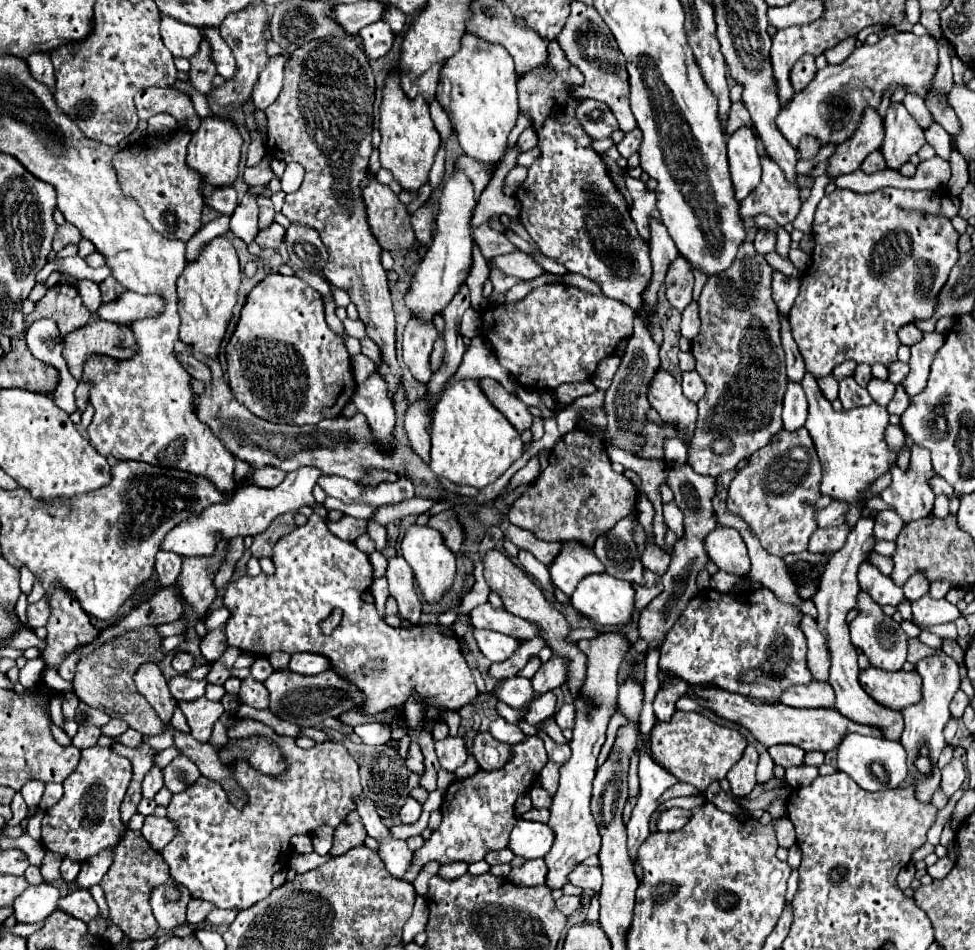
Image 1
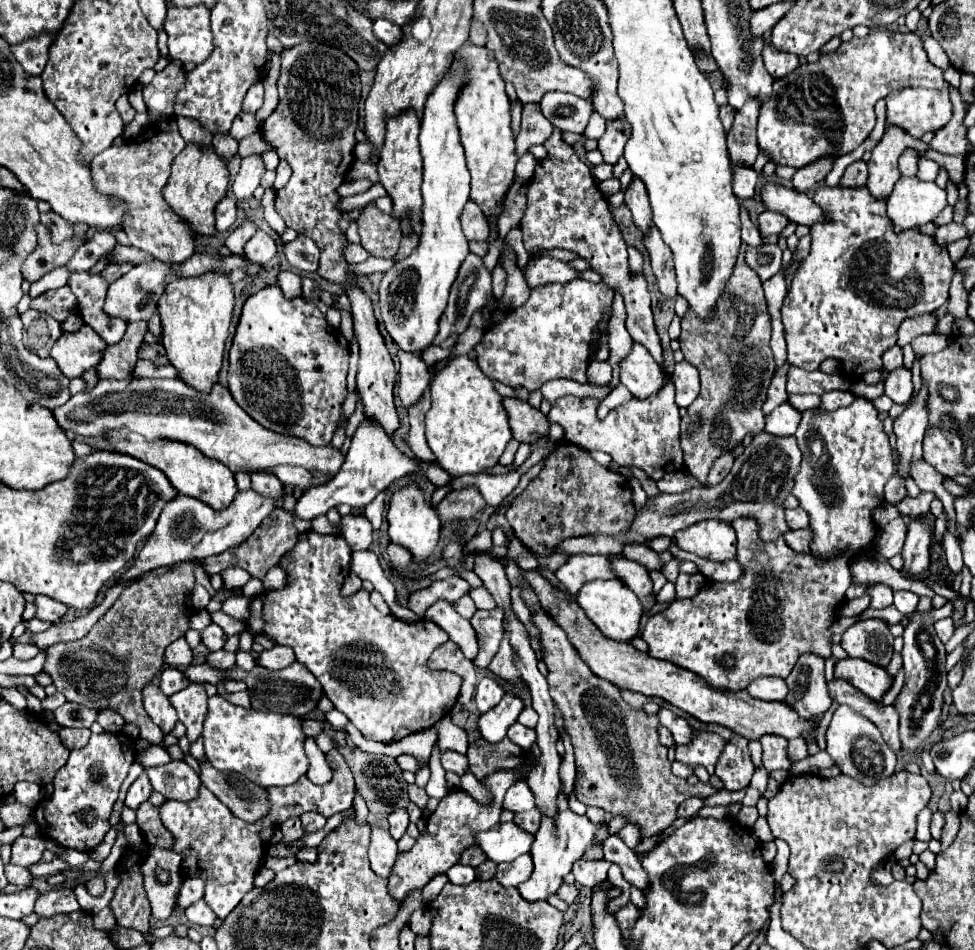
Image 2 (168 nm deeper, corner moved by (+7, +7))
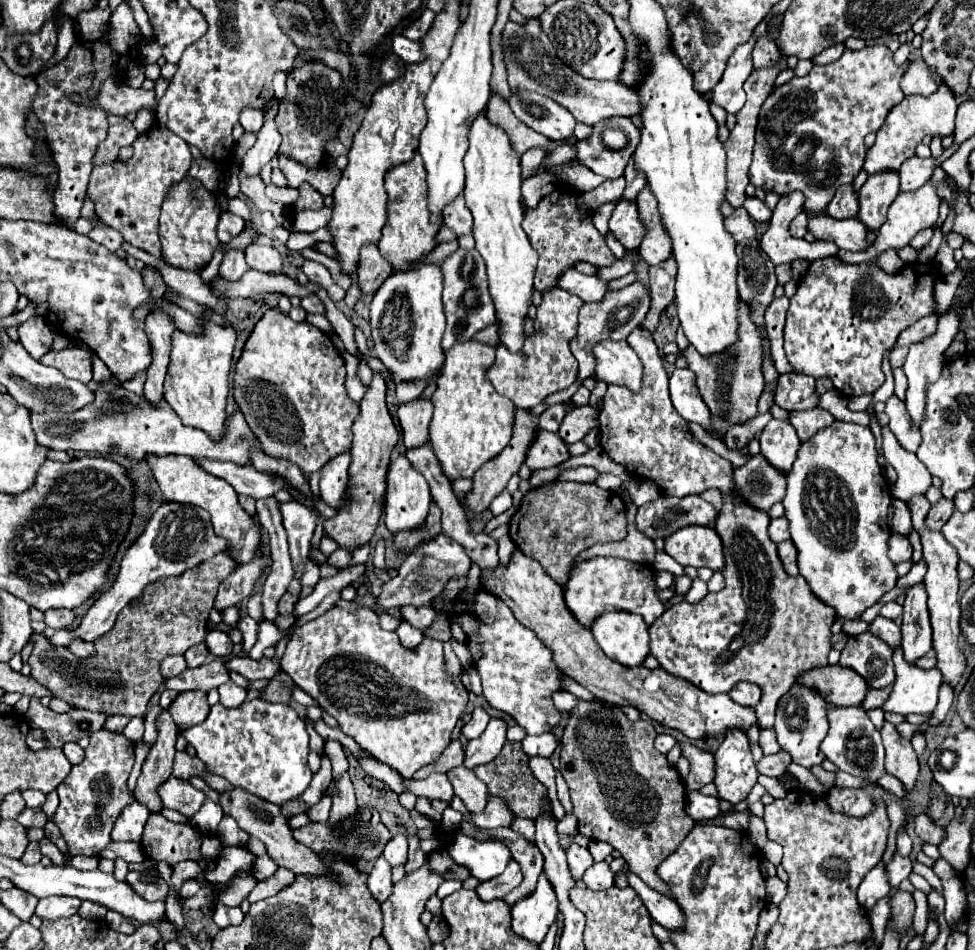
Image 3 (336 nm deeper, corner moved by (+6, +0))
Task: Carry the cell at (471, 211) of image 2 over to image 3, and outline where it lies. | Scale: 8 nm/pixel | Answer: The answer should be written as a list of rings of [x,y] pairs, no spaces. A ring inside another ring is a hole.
[[[457,195],[449,203],[449,207],[445,207],[443,211],[445,211],[443,217],[445,217],[445,225],[447,227],[451,227],[457,235],[471,235],[473,219],[471,219],[471,211],[465,205],[463,195]]]

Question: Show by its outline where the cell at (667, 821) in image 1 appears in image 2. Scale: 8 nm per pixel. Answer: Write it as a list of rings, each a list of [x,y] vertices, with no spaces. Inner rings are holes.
[[[688,798],[688,800],[684,800],[684,804],[680,804],[678,816],[680,816],[680,818],[690,818],[690,816],[694,816],[702,806],[704,806],[702,798]]]

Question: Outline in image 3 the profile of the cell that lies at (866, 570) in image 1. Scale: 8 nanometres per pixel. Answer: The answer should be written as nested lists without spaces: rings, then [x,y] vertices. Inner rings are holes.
[[[877,617],[877,619],[869,625],[867,631],[869,631],[871,635],[883,639],[891,649],[899,649],[899,647],[901,647],[901,631],[899,631],[899,627],[897,627],[893,621],[889,621],[889,619]]]

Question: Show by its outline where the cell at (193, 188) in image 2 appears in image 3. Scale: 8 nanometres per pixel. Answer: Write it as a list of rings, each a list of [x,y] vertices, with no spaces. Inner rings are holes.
[[[185,177],[181,183],[175,183],[163,203],[159,217],[159,239],[163,261],[171,267],[199,273],[213,259],[213,253],[221,245],[215,231],[217,219],[219,205],[211,191],[207,191],[197,179],[191,177]]]

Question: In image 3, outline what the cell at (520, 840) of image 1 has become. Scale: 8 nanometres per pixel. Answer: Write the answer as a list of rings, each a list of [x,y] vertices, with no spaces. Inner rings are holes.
[[[461,833],[455,835],[453,843],[447,847],[449,857],[465,867],[477,881],[489,881],[497,877],[509,863],[509,849],[499,841],[475,841]]]

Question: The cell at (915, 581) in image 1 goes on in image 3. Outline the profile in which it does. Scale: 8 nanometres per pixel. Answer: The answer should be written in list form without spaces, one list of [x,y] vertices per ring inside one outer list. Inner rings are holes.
[[[941,497],[935,505],[931,505],[931,511],[929,511],[929,527],[941,531],[941,523],[945,523],[945,519],[949,519],[949,515],[955,511],[955,503],[951,499],[945,499]]]

